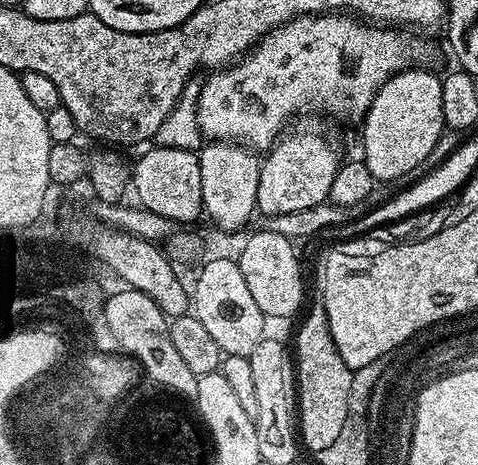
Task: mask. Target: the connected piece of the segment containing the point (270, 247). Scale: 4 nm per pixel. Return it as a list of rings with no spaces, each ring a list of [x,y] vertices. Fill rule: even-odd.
[[[268,229],[254,230],[239,259],[241,272],[251,294],[255,296],[259,309],[270,320],[289,319],[297,310],[302,310],[301,298],[305,295],[305,287],[301,284],[301,263],[297,260],[297,251],[293,247],[296,247],[294,240],[279,233]]]

